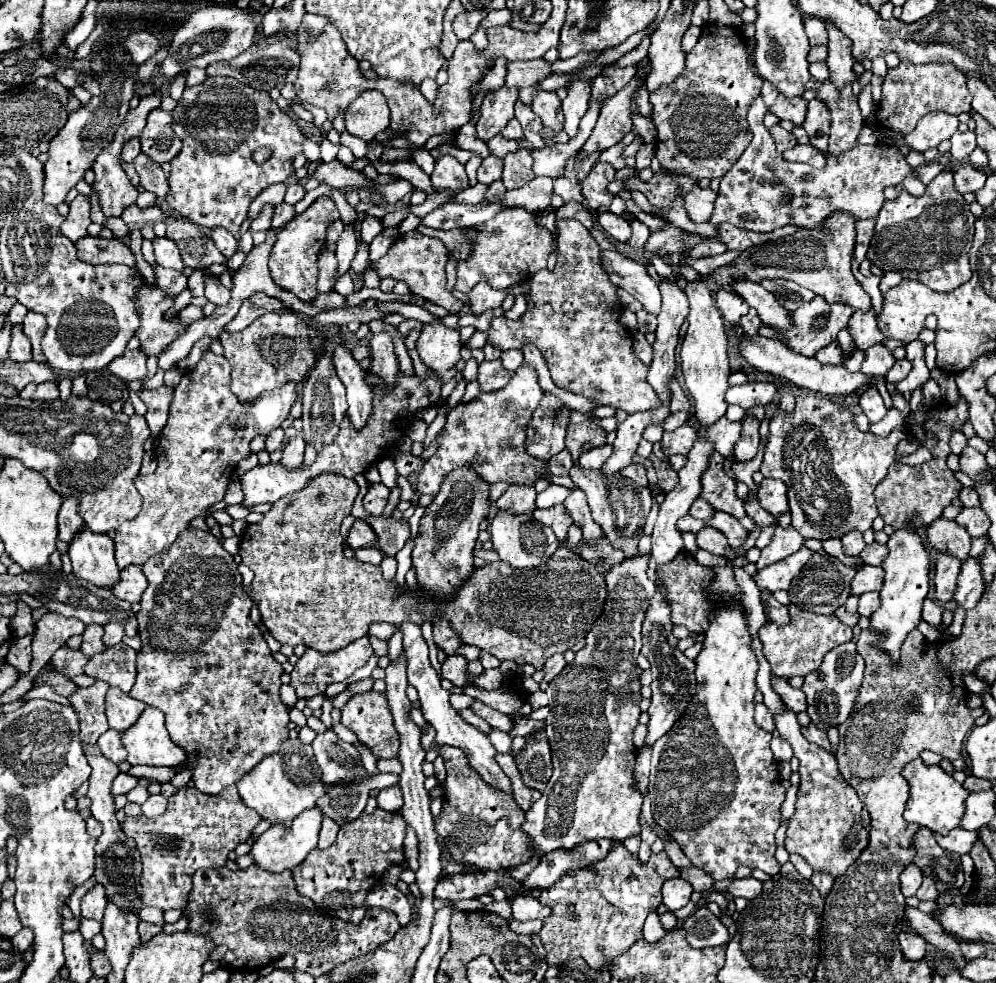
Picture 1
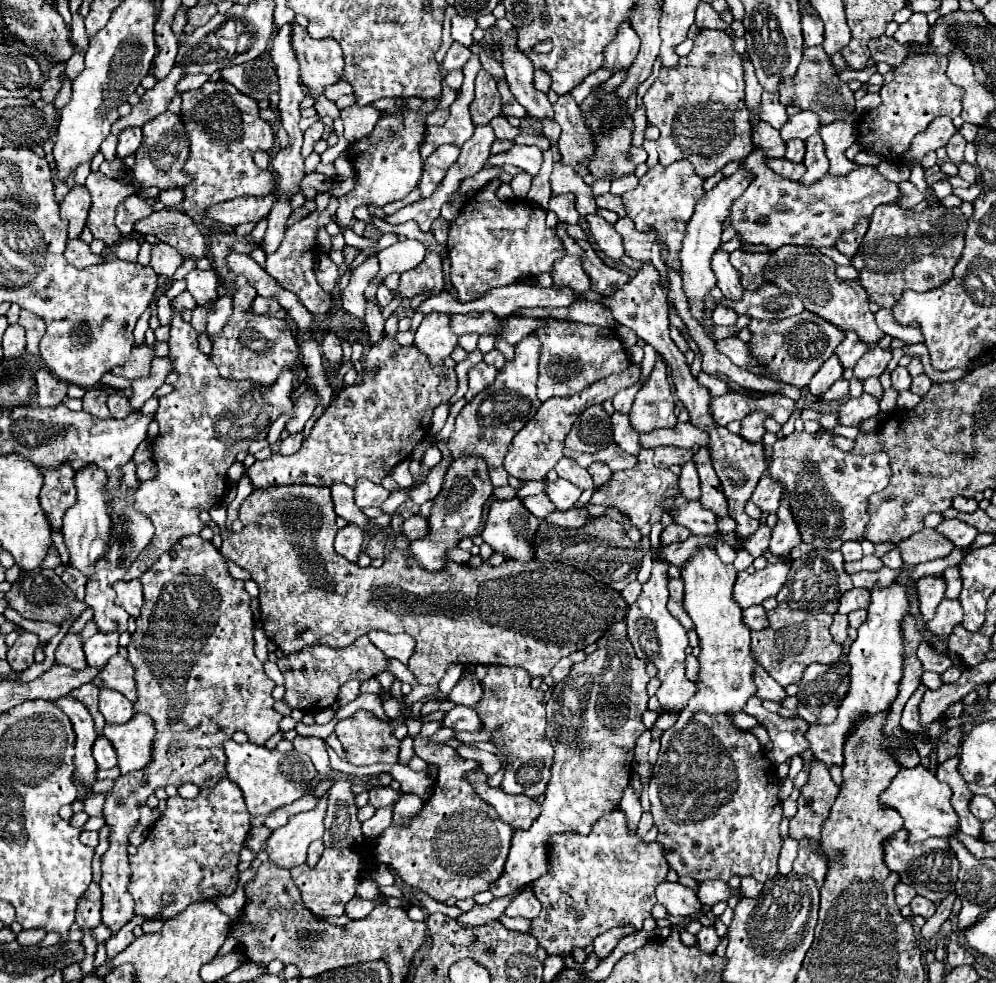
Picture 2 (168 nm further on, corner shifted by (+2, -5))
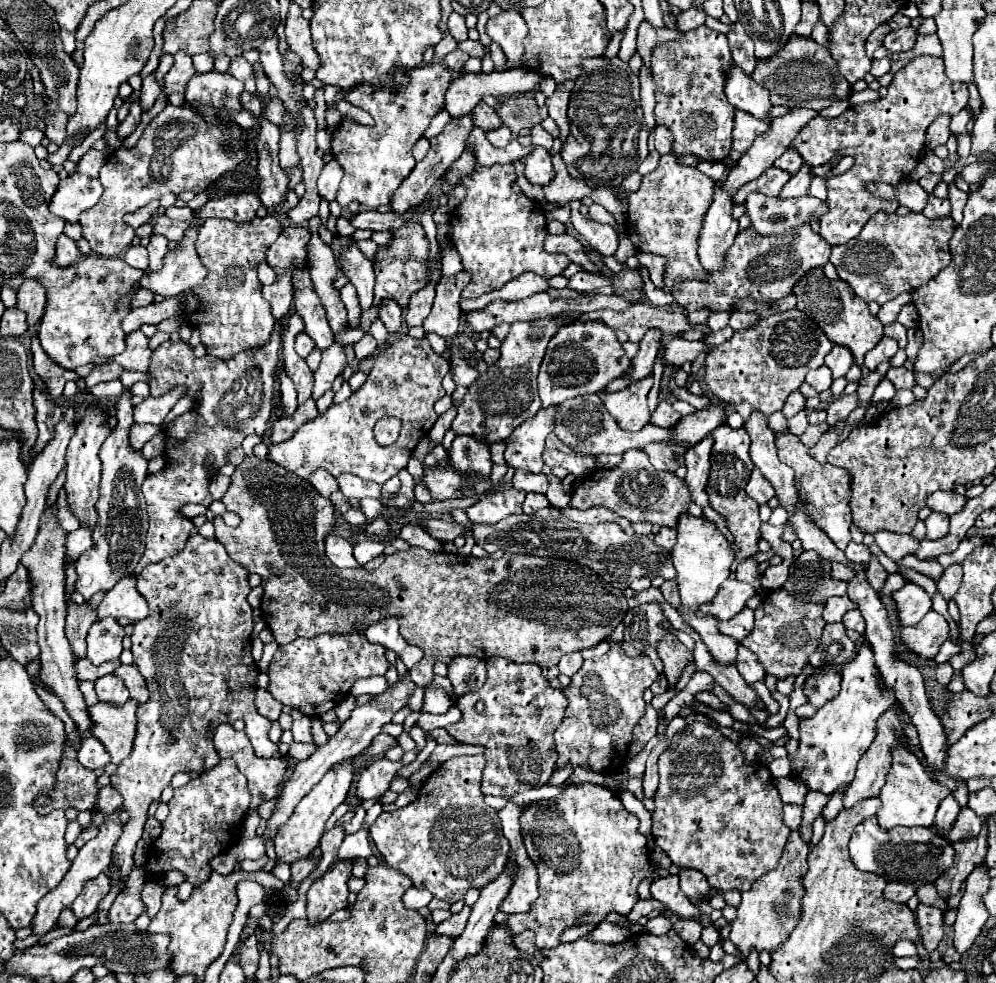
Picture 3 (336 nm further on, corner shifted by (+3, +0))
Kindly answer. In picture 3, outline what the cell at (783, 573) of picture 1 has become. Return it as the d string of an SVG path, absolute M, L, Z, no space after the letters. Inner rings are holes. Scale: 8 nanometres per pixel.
M727 579L723 581L723 587L719 589L717 597L699 609L699 615L715 615L719 619L731 619L737 615L747 599L751 599L757 593L757 589L751 583L743 583L739 579Z

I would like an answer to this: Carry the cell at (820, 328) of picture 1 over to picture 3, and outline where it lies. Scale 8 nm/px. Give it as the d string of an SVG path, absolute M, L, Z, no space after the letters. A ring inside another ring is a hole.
M791 309L777 313L759 319L753 327L735 331L729 341L711 351L705 359L705 383L713 395L731 403L743 419L749 419L751 411L759 411L769 419L775 411L783 409L785 399L801 387L805 375L823 365L833 345L821 327L813 319L807 319L803 311Z

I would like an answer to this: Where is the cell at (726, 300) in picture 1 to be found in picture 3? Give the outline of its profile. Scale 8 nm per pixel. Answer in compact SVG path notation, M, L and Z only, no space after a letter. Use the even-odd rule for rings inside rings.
M727 311L711 313L711 315L709 315L707 325L709 325L713 331L719 331L719 329L723 329L723 327L729 323L729 317L731 317L731 313L727 313Z

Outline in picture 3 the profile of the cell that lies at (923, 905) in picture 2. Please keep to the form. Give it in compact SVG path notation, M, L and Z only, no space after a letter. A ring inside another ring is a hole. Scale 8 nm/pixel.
M919 903L915 917L917 917L919 931L921 931L921 943L925 945L925 949L927 951L937 949L937 945L943 937L943 911L937 907Z

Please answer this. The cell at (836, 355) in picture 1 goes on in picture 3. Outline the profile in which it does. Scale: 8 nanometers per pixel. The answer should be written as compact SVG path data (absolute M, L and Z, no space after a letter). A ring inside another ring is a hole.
M823 365L823 367L815 369L815 371L809 371L805 381L817 391L827 391L831 387L831 383L833 383L833 377L831 377L831 371L827 371L827 365Z

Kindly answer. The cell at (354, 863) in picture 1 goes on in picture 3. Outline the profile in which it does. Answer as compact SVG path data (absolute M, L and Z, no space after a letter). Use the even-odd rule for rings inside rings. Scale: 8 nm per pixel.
M337 859L333 863L333 867L329 867L319 879L315 879L307 891L307 921L311 925L317 925L321 923L325 917L329 917L333 911L337 909L343 909L349 905L347 897L349 897L349 887L347 887L347 881L351 877L351 865L349 865L349 859Z

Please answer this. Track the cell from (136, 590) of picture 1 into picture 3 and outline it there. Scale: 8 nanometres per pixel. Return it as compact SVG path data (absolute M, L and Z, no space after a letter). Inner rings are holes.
M127 575L123 577L101 601L101 605L97 607L97 619L105 619L105 617L127 617L131 621L139 621L143 617L147 617L149 609L147 609L147 601L143 599L143 595L137 591L135 587L135 577Z

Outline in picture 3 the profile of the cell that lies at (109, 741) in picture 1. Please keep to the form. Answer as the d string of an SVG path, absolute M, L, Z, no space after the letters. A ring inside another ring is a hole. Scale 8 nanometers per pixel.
M91 737L81 741L77 759L87 769L103 769L111 761L111 755L107 755L107 749L103 747L103 743L99 743L99 739Z

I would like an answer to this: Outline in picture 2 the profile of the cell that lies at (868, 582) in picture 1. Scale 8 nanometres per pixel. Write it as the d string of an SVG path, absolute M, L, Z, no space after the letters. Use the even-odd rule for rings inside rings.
M852 588L850 592L844 592L838 600L838 614L850 614L854 610L860 608L868 608L868 600L870 600L870 592L862 590L862 588Z

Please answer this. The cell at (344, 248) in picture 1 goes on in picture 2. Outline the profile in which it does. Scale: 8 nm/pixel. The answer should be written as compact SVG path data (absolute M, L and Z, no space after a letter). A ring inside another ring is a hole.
M438 98L424 100L424 104L418 110L412 108L400 108L398 112L382 112L380 122L372 130L370 136L360 138L354 142L346 158L352 162L356 170L356 186L348 194L340 198L340 206L336 210L338 222L344 226L350 226L352 212L356 206L383 207L388 202L402 200L406 194L410 194L422 176L422 158L420 158L420 146L424 142L426 134L426 114L436 110Z

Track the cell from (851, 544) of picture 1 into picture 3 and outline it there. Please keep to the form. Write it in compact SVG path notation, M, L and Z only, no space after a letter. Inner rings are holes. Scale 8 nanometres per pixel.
M851 541L845 549L845 555L851 563L869 563L869 557L871 557L871 551L863 545L863 543L855 543Z

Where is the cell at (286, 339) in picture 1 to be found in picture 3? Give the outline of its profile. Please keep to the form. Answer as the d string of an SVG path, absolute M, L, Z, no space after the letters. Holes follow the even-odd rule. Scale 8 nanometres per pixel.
M255 217L247 223L235 223L231 219L207 219L197 235L195 247L199 253L201 263L207 267L207 277L203 285L181 293L179 299L185 303L183 317L195 325L201 331L201 341L207 345L207 353L215 355L219 359L231 359L239 351L245 351L247 347L261 347L269 343L271 333L275 329L275 317L271 315L269 303L261 297L261 281L257 277L257 263L265 259L267 247L279 237L281 223L273 217Z

